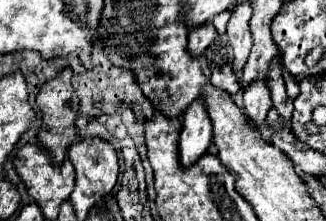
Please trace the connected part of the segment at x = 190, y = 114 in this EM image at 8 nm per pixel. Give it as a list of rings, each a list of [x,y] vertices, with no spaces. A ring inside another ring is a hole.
[[[195,100],[187,108],[181,126],[179,160],[181,164],[187,164],[185,168],[189,168],[189,164],[195,164],[211,146],[211,120],[201,100]]]

